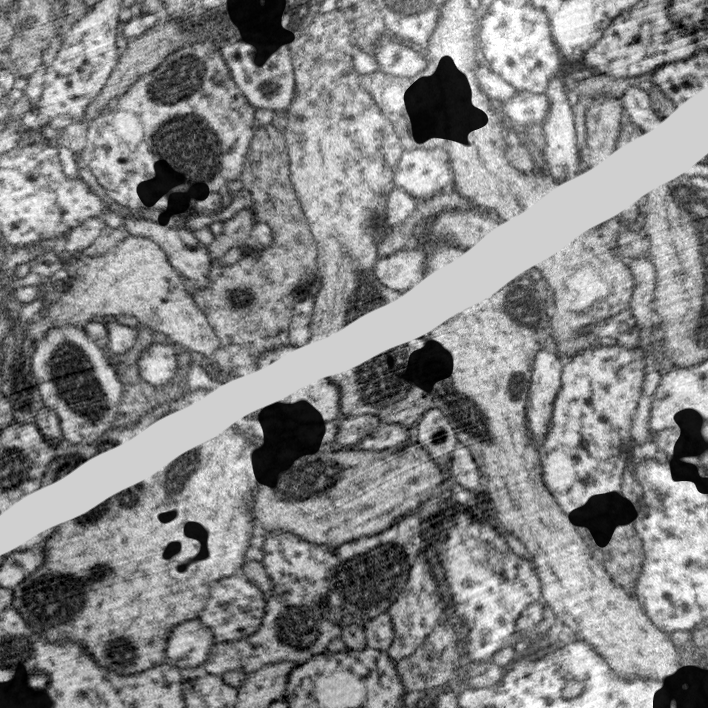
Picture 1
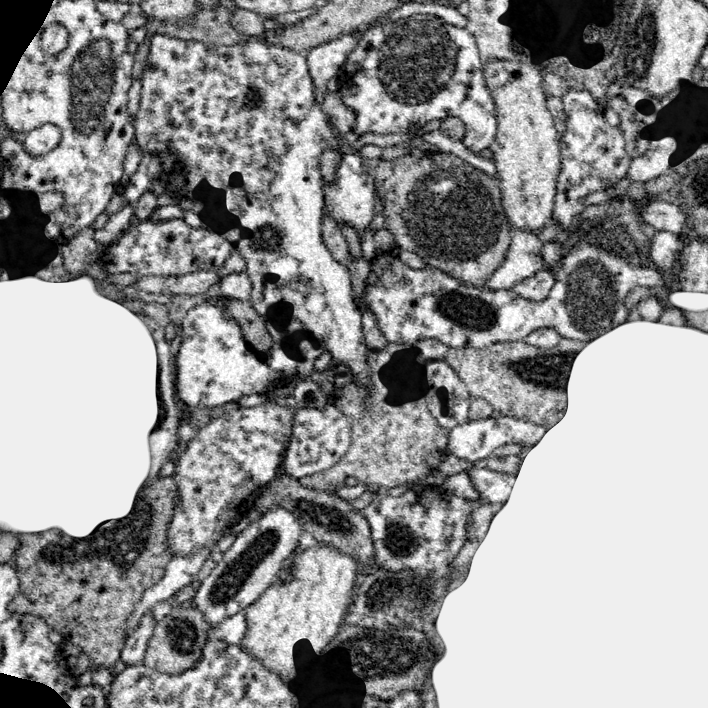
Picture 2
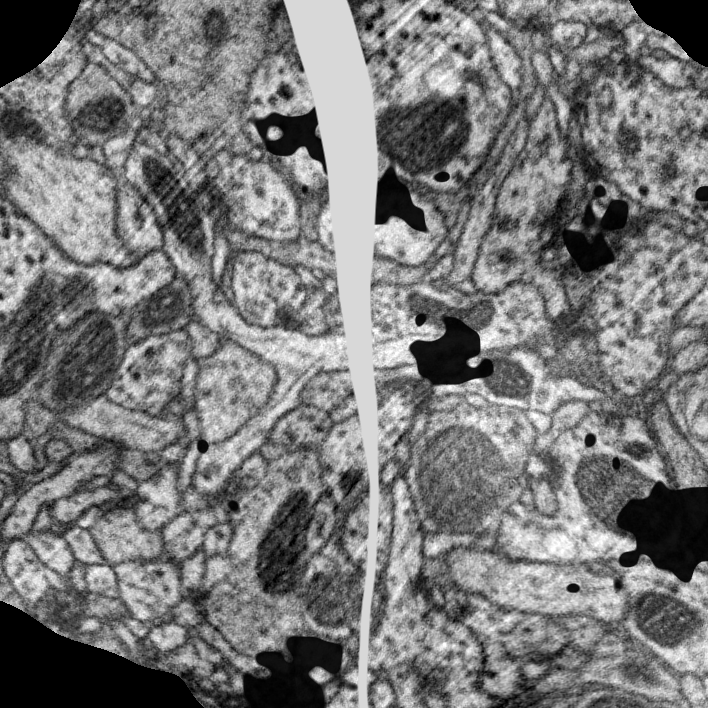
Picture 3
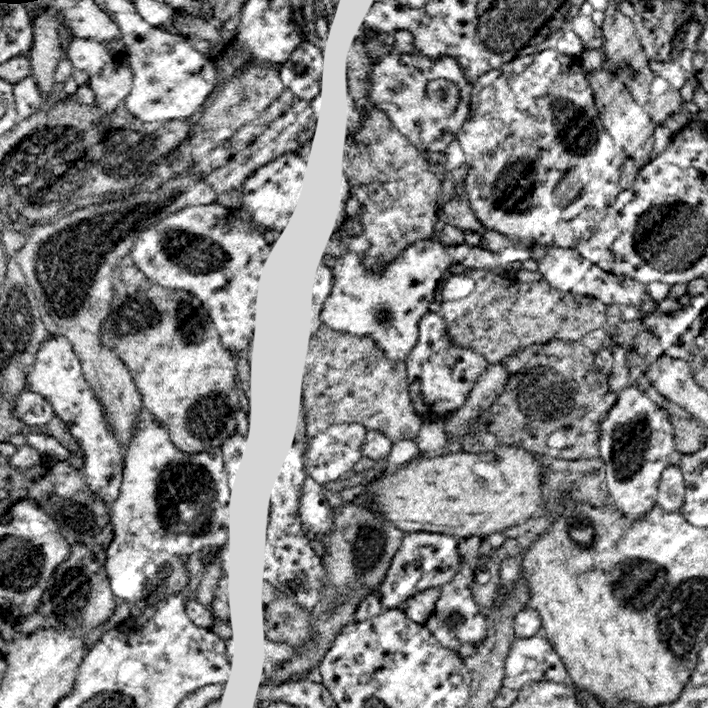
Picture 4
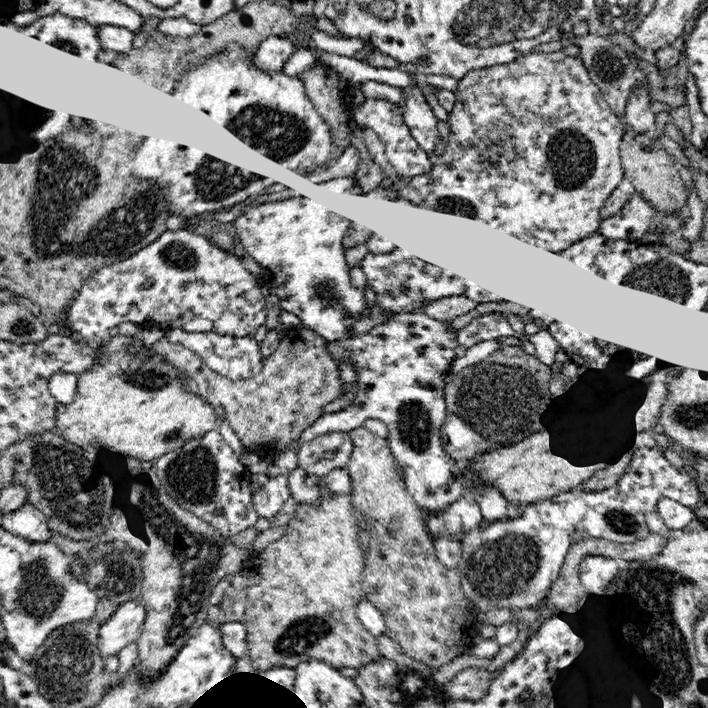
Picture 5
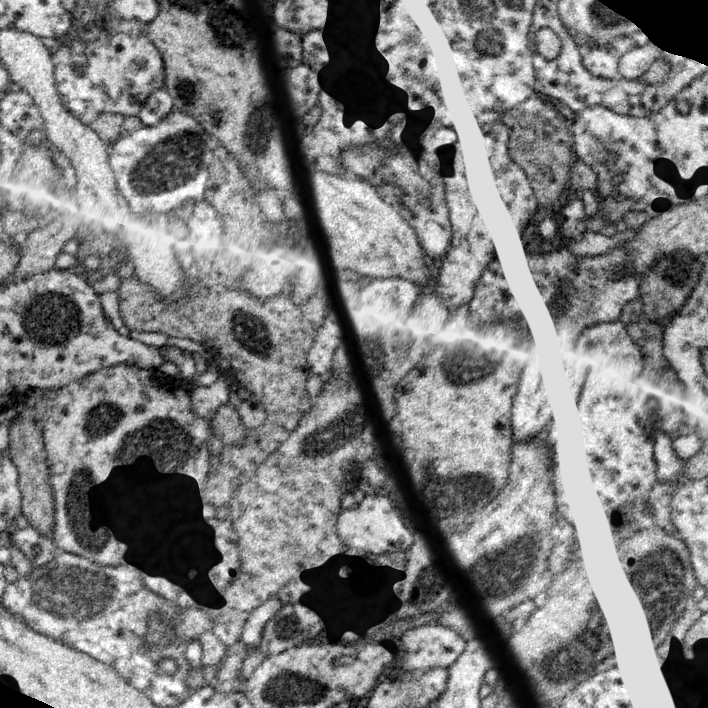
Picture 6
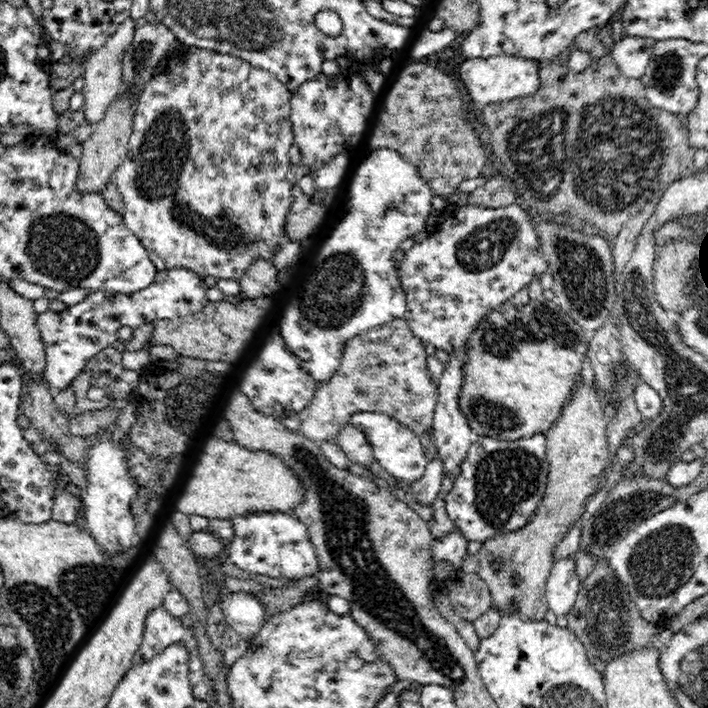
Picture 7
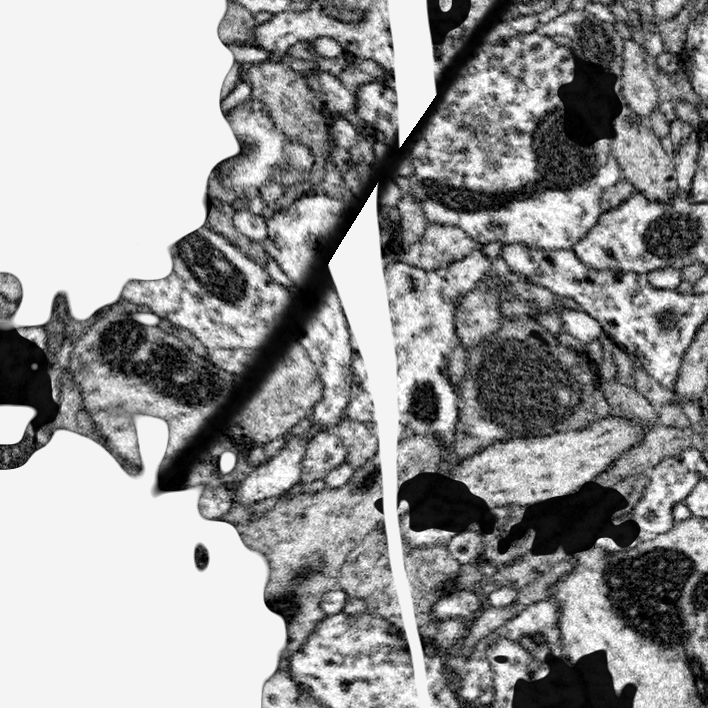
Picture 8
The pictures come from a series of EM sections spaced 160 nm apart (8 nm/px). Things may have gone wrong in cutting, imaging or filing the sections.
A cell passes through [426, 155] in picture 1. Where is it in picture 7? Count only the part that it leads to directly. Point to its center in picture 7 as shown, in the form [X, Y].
[331, 287]

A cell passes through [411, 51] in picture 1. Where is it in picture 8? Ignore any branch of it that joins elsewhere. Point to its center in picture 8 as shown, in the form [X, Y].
[329, 88]

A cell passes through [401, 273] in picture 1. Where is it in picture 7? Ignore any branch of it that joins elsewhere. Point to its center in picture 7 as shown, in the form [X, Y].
[480, 256]

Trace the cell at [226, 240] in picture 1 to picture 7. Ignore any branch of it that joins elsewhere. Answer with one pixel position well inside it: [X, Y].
[306, 219]

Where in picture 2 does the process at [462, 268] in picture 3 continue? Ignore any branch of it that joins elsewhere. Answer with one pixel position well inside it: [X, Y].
[197, 282]

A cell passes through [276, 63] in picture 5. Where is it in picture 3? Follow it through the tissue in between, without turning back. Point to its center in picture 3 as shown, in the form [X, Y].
[509, 64]

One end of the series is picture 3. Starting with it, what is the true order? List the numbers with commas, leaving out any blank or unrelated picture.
3, 2, 5, 8, 7, 4, 6, 1

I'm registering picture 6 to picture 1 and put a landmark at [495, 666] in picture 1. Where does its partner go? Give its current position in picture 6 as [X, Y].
[592, 153]

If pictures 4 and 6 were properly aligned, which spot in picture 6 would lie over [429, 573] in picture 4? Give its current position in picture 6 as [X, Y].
[355, 144]

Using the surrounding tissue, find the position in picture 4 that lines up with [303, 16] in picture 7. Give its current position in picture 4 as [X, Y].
[448, 18]

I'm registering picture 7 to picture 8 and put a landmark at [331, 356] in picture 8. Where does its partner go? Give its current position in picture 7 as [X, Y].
[323, 363]

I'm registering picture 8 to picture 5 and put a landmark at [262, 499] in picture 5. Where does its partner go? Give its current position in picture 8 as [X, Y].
[236, 501]

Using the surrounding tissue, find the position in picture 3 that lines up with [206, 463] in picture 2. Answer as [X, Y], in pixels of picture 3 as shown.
[265, 176]

